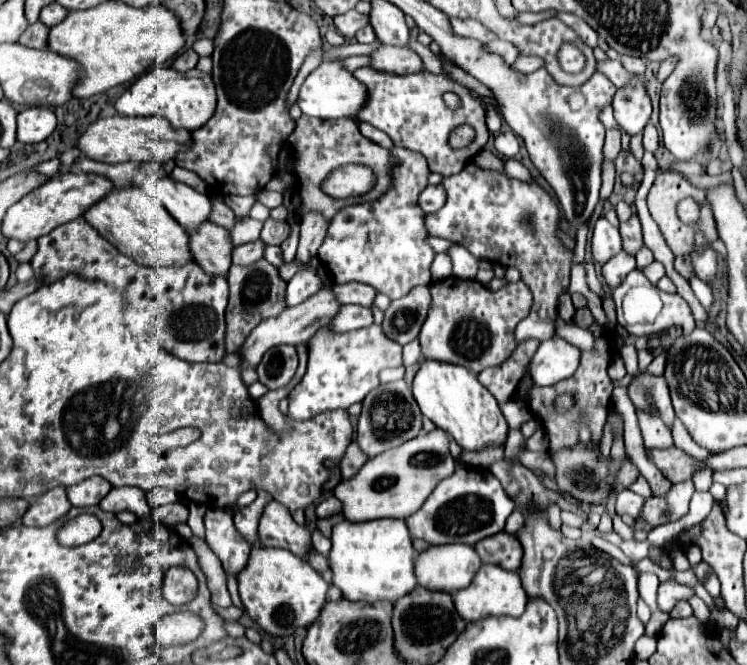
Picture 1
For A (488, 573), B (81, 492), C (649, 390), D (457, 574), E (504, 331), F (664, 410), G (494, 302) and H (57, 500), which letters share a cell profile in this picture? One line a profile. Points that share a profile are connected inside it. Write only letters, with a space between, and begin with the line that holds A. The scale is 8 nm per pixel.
A
B
C F
D
E G
H

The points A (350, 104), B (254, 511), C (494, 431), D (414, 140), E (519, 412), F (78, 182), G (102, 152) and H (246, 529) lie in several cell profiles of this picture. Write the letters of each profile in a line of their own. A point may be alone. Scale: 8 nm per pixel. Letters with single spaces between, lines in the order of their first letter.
A
B H
C
D
E
F
G

